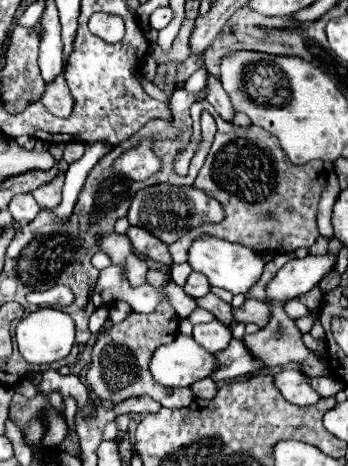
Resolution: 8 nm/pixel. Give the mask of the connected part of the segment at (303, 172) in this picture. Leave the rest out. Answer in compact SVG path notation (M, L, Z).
M211 112L217 122L217 134L209 156L193 182L207 196L221 202L225 218L217 224L201 224L191 228L187 236L169 244L173 262L187 260L191 240L203 232L243 244L259 256L285 254L297 248L311 248L317 240L317 206L327 184L327 174L321 160L311 160L303 166L291 164L275 136L255 124L237 126Z

